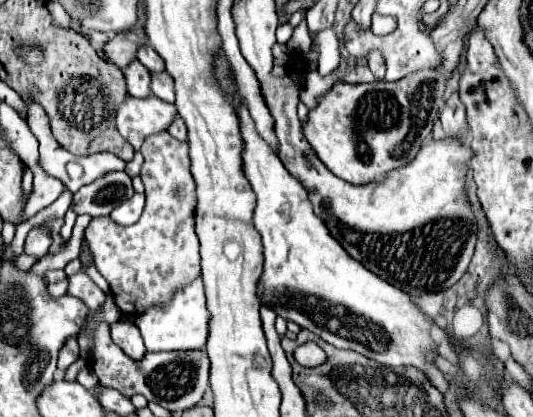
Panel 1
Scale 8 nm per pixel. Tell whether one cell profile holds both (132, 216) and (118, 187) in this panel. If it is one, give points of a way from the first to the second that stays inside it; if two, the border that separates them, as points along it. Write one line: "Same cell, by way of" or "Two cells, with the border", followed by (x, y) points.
Two cells, with the border (109, 216), (114, 208), (132, 198), (135, 193)

